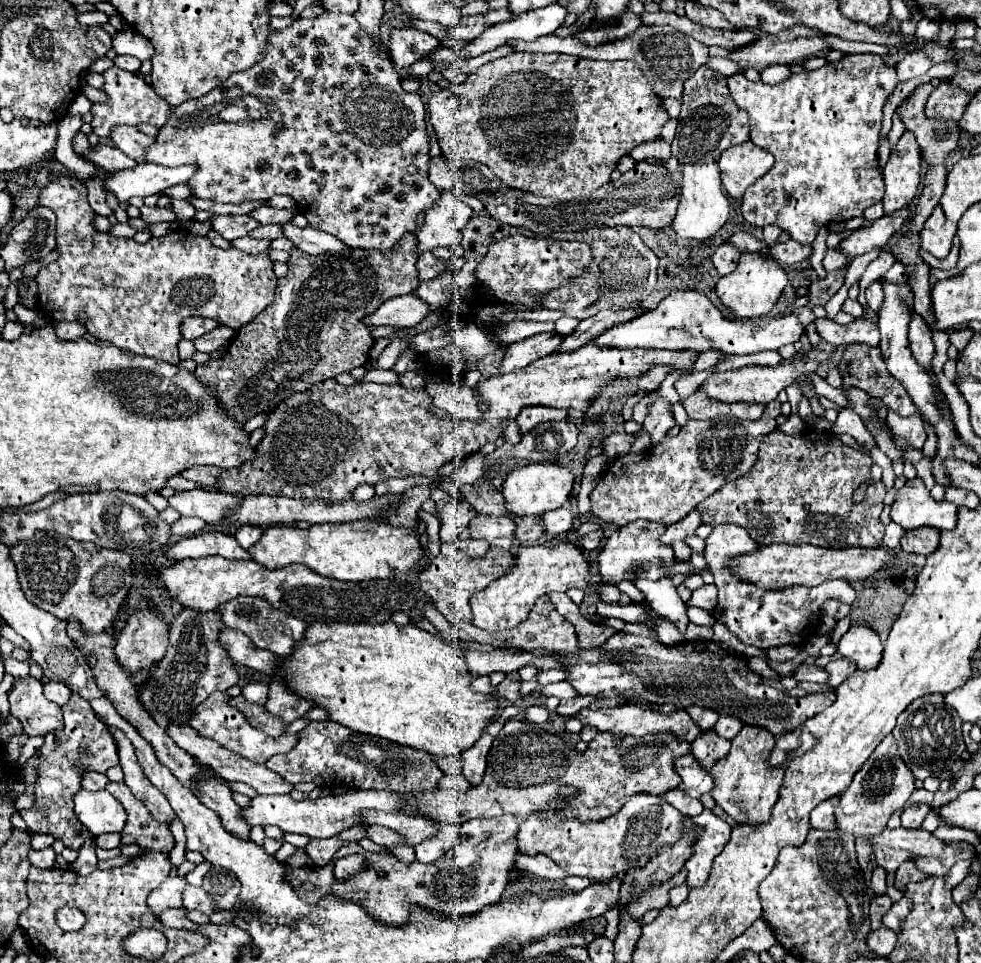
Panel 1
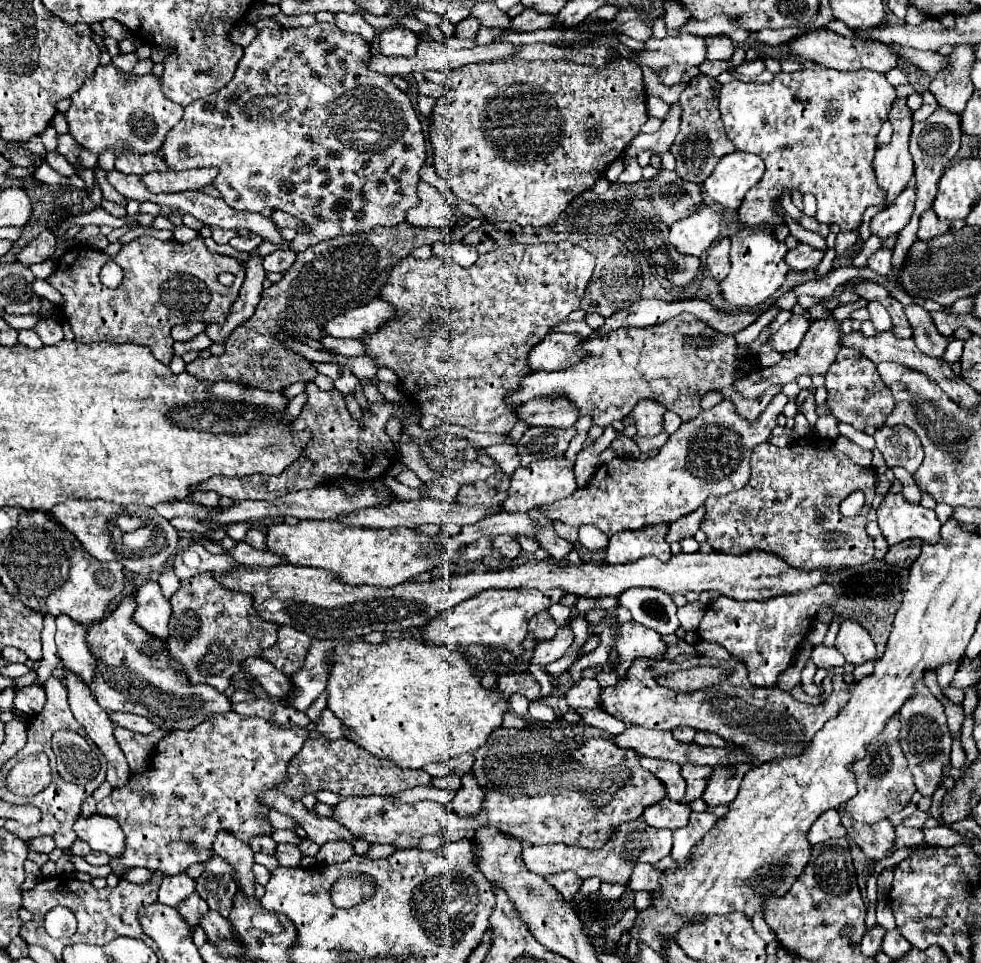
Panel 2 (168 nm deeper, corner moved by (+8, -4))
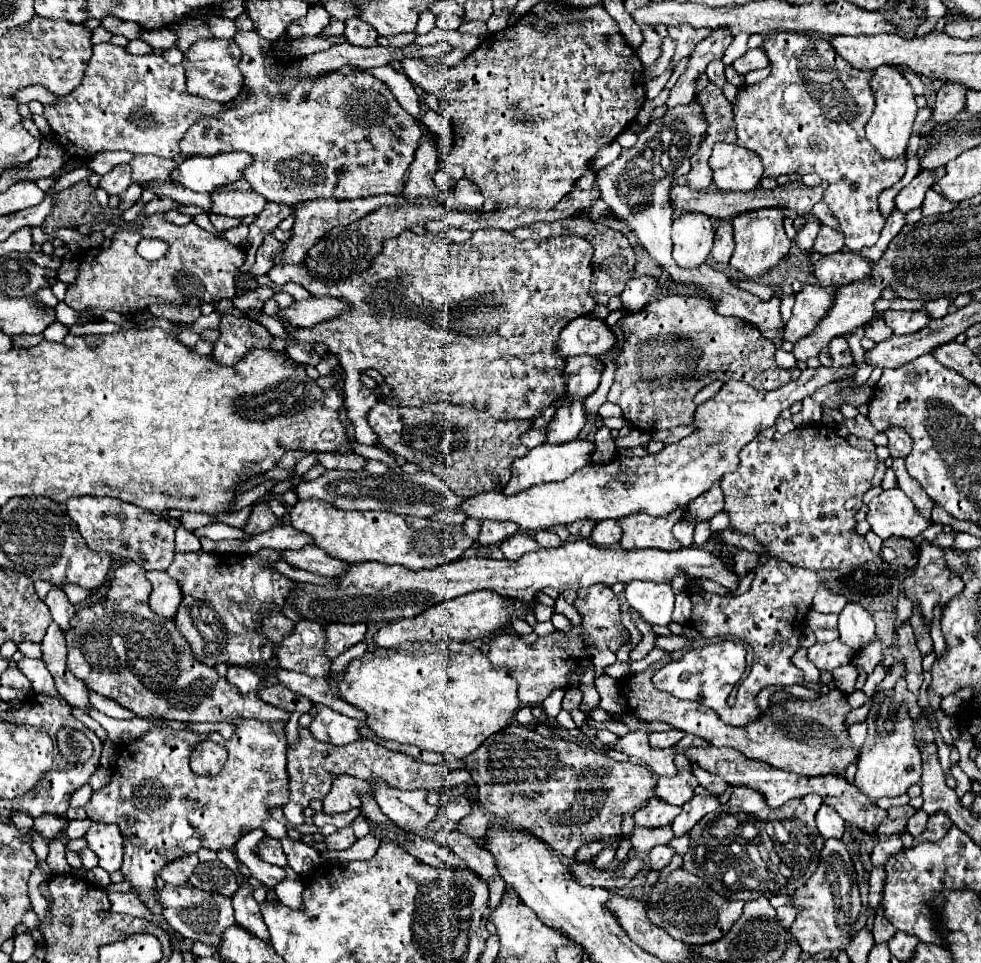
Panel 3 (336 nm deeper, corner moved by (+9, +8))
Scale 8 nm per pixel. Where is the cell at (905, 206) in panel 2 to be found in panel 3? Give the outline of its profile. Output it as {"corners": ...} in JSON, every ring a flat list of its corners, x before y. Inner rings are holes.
{"corners":[[936,168,936,170,924,170,924,172,918,172,918,176,898,192,896,196,896,208,902,210,902,212,910,212,914,208,920,208,922,206,922,198,926,194,926,190,942,176,946,174,946,168]]}

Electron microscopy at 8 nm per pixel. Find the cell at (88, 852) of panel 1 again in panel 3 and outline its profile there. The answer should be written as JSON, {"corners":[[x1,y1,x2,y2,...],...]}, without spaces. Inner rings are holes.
{"corners":[[90,818,68,822,68,826,66,826,66,834,68,834,68,838,80,838,80,836,84,836,86,830,90,828,90,824,92,824]]}

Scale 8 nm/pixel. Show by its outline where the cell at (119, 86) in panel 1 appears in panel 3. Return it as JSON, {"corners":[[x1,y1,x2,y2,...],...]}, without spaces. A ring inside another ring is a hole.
{"corners":[[112,42,94,46,78,88,66,96,58,96,54,106,44,106,44,118,58,136,56,142,70,156,82,160,112,150,176,158,180,154,178,142,186,130,200,118,220,112,220,102,186,92,182,64,172,66,156,54,132,56]]}

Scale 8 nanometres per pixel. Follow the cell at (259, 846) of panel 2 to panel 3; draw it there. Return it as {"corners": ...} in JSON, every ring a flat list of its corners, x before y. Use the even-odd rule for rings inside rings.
{"corners":[[264,838,260,842,260,858,264,858,264,862,274,864,274,866,280,866,280,868,286,868,288,866,286,854,282,852,280,842,274,840,274,838]]}

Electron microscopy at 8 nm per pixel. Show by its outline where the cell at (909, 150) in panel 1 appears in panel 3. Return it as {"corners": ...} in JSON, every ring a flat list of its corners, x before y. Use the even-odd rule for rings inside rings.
{"corners":[[880,66,878,70,872,72,870,78,870,88,876,100,876,110,866,126,866,136,872,142,872,146,884,156,884,158,896,158,898,154,902,154,908,146,910,140,910,132,912,132,912,124,916,118,916,100,914,100,914,92,908,84,908,80,904,78,904,74,896,68,896,66]]}

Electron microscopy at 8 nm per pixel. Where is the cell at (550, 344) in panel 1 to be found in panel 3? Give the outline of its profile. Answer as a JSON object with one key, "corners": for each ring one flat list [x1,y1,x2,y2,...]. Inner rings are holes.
{"corners":[[580,316,574,322,570,322,560,332,558,352,562,358,578,356,578,354,590,354,590,356,602,356,616,344,614,332,606,326,604,320]]}

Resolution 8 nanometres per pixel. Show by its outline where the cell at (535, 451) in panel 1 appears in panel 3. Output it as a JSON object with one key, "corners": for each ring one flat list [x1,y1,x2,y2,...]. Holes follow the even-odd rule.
{"corners":[[566,402,560,406,552,422,548,424,548,442,562,444,578,438,580,430,586,424,586,412,582,402]]}

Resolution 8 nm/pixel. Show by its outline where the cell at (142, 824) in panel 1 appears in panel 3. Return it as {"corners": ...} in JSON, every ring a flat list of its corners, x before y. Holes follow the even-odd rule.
{"corners":[[242,720,242,722,238,722,238,730,234,732,234,736,232,736,230,740,224,740,224,738,222,738,220,734,216,734,216,732,210,734,208,738,210,738,212,742,216,742,216,744,220,744,220,746,224,746,224,748,228,750,228,762,226,762,226,766,222,768,222,772,220,772,218,776,196,776,196,774,190,770,190,754,192,754,192,748,194,748,196,742,200,742,200,740,204,740,204,738,200,738,198,734,186,732,186,730,182,730,182,732,174,732,174,730,150,728,144,736,132,740,128,746,120,746,120,748,118,748,118,758,116,758,116,764,114,764,114,770,112,770,112,780,110,780,110,784,104,786,102,790,94,792,92,798,90,798,90,802,84,806,84,810,86,810,88,818,94,820,94,822,116,824,116,826,120,828,120,834,122,834,122,838,124,838,124,864,122,864,122,874,124,874,126,880,132,884,134,894,136,894,136,896,138,896,138,898,140,898,152,912,156,912,156,914,162,912,160,904,156,902,156,890,154,890,154,888,156,888,154,878,158,876,160,868,164,868,164,866,166,866,168,862,172,862,174,858,180,858,180,856,186,856,186,854,196,852,198,848,220,850,222,846,226,846,226,848,234,846,234,844,238,842,238,836,240,836,242,826,260,828,262,822,270,818,270,812,268,812,268,810,270,810,272,806,284,806,284,804,288,802,288,796,290,796,290,794,288,794,288,772,286,772,286,730,284,730,284,728,286,728,286,724,282,724,282,722,274,722,274,724,270,724,270,722,258,722,258,720]]}

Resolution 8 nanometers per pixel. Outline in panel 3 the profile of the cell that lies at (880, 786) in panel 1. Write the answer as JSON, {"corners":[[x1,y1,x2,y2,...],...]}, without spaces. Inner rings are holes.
{"corners":[[882,692,874,694,874,706,866,718,868,736,860,750,856,788,862,790,872,802,884,796,900,796,906,790,920,782,922,776,922,758,918,754,918,742,914,742,914,726,908,714,906,704,900,698,886,696]]}

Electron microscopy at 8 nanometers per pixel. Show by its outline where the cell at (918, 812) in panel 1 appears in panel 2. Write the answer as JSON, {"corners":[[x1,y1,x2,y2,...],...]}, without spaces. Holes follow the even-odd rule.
{"corners":[[897,826,897,828,895,828,895,832,897,832,897,838,895,838,895,848,923,844,923,830,919,830,919,828]]}

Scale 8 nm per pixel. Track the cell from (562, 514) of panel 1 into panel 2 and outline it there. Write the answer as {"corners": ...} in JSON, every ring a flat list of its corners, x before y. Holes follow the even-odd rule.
{"corners":[[553,522,553,530,561,536,561,538,565,538,565,540,569,540,569,542,577,542,579,538,577,538,577,528,573,528,573,526,563,526,563,522]]}

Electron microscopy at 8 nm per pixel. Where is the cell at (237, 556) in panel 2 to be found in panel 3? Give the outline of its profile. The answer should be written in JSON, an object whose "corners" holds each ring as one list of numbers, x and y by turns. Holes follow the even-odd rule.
{"corners":[[310,546,304,550,286,550,282,552,284,560,296,568,308,570,308,572,316,572,316,574,324,574,324,576,344,576,350,568,350,564,342,562,340,558,330,558,330,554,324,554,322,550,318,550,318,546]]}

